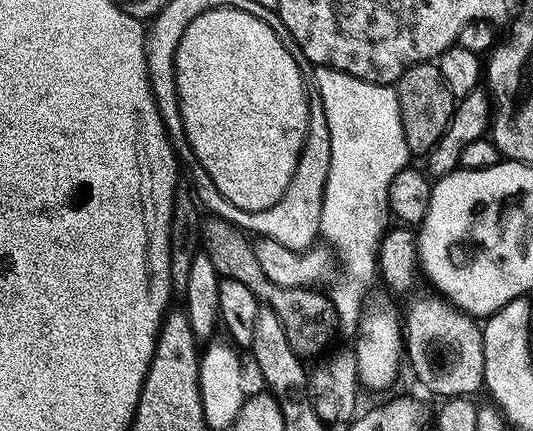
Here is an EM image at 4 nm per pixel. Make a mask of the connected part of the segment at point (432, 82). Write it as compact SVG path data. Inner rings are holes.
M434 62L418 63L405 69L405 73L401 73L401 77L393 86L399 106L403 139L407 143L408 152L412 156L425 157L433 149L433 145L441 141L455 112L457 100L453 93L449 93L449 85L445 85L445 77L441 77Z

